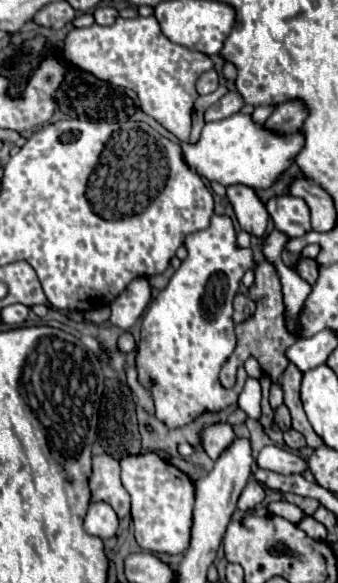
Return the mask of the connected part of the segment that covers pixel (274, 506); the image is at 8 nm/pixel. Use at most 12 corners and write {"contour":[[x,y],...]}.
{"contour":[[286,502],[268,504],[268,512],[296,524],[304,516],[302,510]]}

